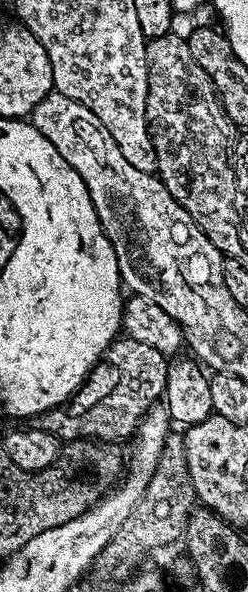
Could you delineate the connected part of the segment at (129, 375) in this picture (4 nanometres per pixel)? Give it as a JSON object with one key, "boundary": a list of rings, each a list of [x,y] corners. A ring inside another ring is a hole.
{"boundary":[[[119,337],[66,403],[38,415],[37,429],[52,432],[60,440],[121,443],[137,431],[147,410],[165,395],[167,365],[167,355],[140,344],[140,340]]]}

